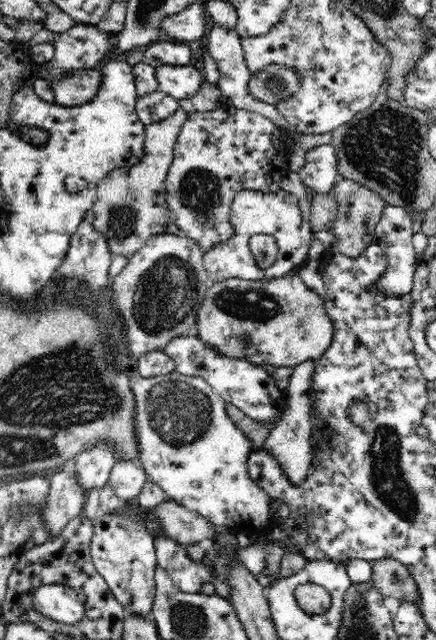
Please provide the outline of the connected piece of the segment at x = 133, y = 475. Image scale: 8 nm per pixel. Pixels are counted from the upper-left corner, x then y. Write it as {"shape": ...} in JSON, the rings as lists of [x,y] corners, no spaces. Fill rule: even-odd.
{"shape":[[[118,460],[111,468],[108,483],[115,489],[115,494],[128,503],[135,502],[140,495],[148,475],[135,461]]]}

